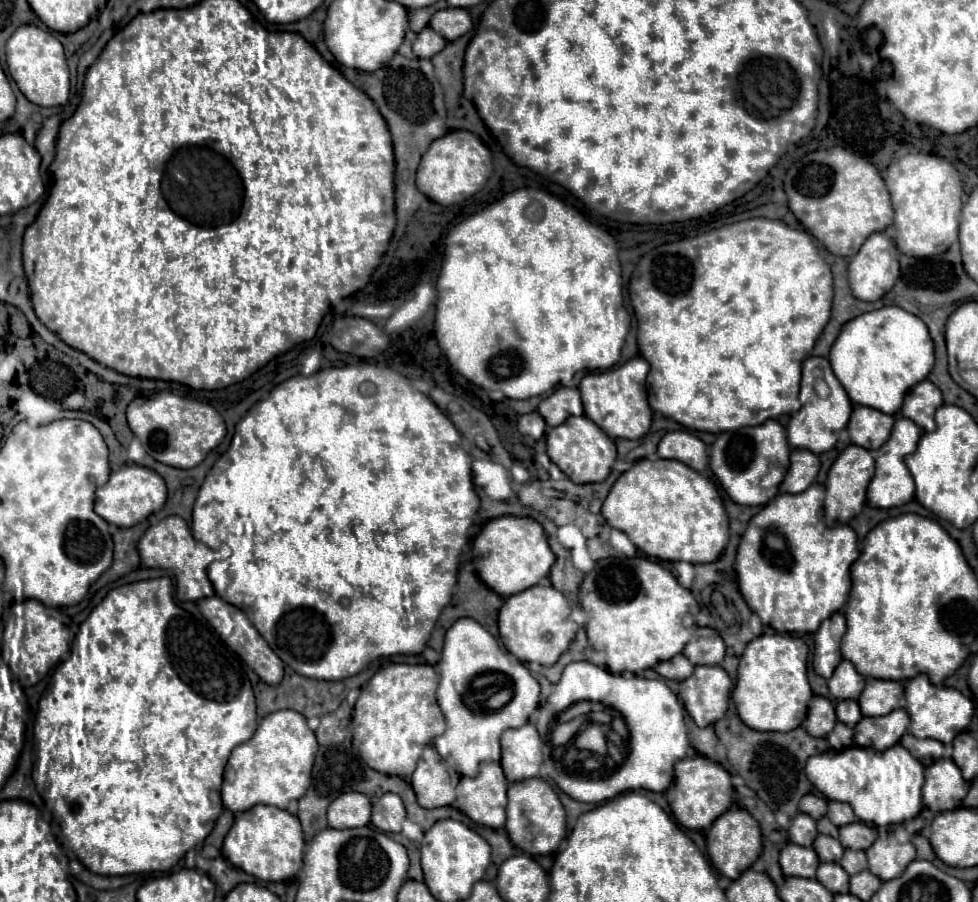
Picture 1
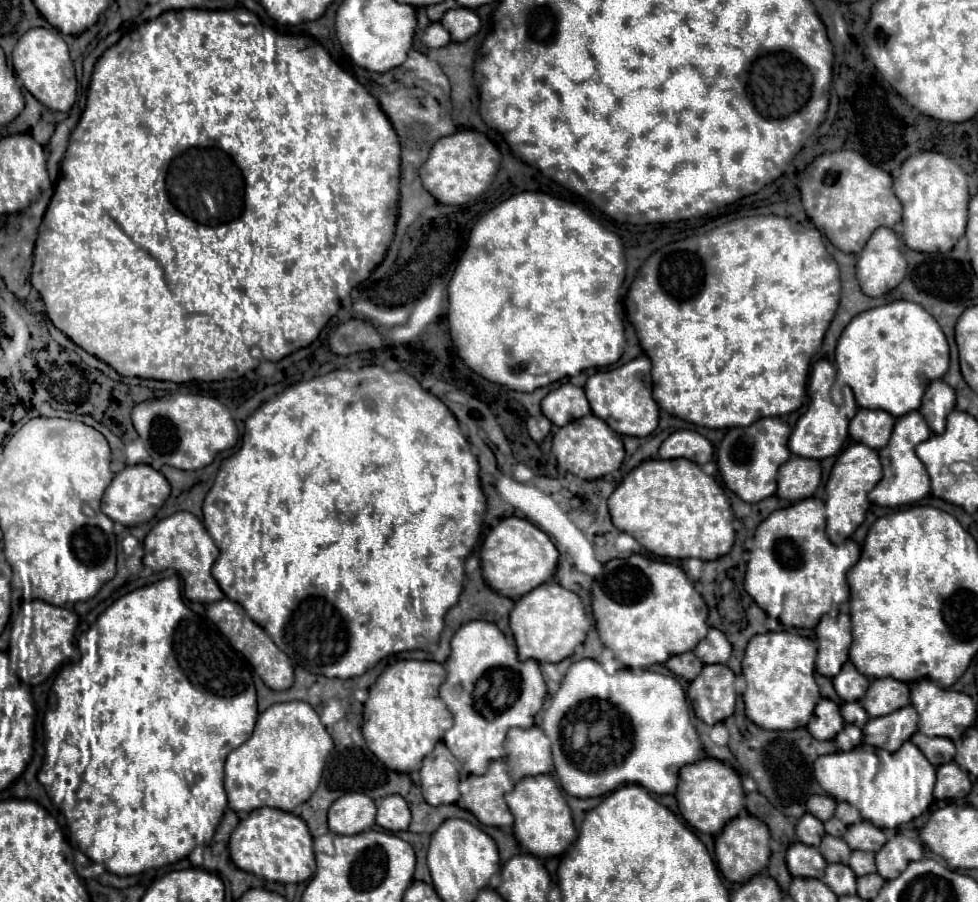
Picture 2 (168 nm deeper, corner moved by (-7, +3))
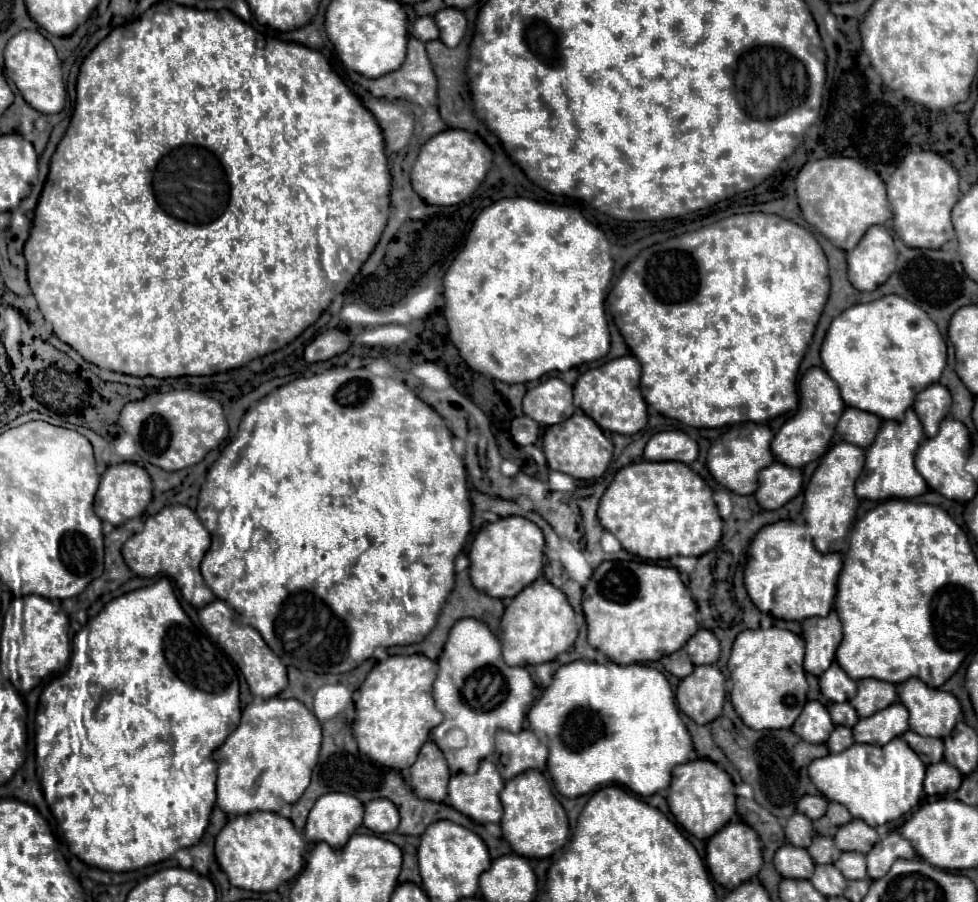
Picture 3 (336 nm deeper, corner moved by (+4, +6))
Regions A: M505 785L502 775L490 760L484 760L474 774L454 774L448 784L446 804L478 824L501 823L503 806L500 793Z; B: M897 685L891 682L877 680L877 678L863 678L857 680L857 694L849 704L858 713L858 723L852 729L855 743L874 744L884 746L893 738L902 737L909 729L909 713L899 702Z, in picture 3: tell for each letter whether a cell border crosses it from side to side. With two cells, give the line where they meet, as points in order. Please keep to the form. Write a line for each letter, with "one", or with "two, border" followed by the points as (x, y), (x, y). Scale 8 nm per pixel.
A: one
B: two, border (898, 701), (896, 700), (866, 717), (859, 718)

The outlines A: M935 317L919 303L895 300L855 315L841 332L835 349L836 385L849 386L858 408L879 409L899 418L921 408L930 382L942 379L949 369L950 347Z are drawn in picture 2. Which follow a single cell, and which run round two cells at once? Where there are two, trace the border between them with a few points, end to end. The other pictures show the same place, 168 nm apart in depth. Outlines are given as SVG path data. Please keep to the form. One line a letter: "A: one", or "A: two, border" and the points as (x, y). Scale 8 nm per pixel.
A: one

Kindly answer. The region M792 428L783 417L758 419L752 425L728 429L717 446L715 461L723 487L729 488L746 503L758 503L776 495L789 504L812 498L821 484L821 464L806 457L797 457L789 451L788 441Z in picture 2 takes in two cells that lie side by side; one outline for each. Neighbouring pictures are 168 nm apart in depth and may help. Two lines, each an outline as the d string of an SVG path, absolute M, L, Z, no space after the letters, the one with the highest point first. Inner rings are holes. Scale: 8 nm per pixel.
M783 417L758 419L752 425L728 429L723 441L717 446L715 461L723 487L729 488L746 503L758 503L774 496L777 491L777 472L792 457L788 441L792 428Z
M792 457L777 472L776 497L789 504L812 498L821 484L821 464L806 457Z

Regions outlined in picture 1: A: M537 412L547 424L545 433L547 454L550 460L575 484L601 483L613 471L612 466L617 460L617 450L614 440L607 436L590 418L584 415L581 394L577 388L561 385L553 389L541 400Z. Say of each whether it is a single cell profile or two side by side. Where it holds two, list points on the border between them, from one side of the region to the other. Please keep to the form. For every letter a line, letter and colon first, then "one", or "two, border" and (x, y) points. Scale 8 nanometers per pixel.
A: two, border (583, 415), (570, 415), (557, 426), (550, 426), (548, 428)

